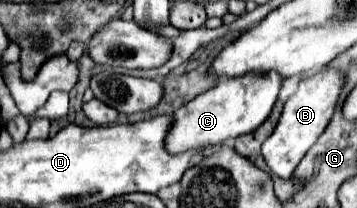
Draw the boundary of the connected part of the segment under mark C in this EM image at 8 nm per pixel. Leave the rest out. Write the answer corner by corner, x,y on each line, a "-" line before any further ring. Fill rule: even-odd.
248,73
236,79
220,79
216,87
174,111
172,127
166,133
166,151
184,153
190,149
208,149
258,129
278,99
280,83
282,77
278,77
278,73

